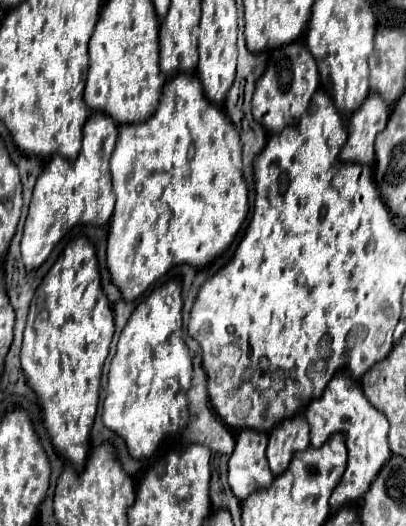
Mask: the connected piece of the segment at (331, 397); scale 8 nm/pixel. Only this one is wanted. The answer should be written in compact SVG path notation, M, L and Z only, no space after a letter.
M338 371L336 379L328 383L320 399L314 399L308 409L306 409L306 419L310 423L310 443L312 447L322 445L332 433L344 433L346 437L346 447L348 447L348 465L346 471L340 479L340 483L334 487L330 505L332 509L340 507L340 503L354 503L358 501L370 487L372 479L376 479L380 467L390 459L390 449L388 449L388 419L380 415L368 403L364 393L360 391L360 385L348 375L348 371Z

